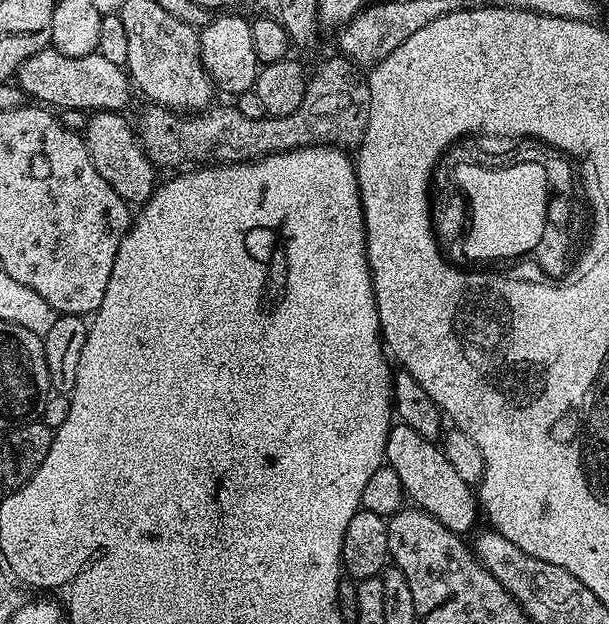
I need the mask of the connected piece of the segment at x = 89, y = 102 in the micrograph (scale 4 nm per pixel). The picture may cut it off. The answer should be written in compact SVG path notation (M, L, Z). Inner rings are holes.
M53 48L37 51L37 55L29 55L25 63L21 63L17 74L17 82L28 93L32 102L52 110L82 109L84 111L102 111L117 113L126 110L131 101L133 84L125 72L124 66L109 63L105 55L93 52L89 55L74 57L61 55Z

